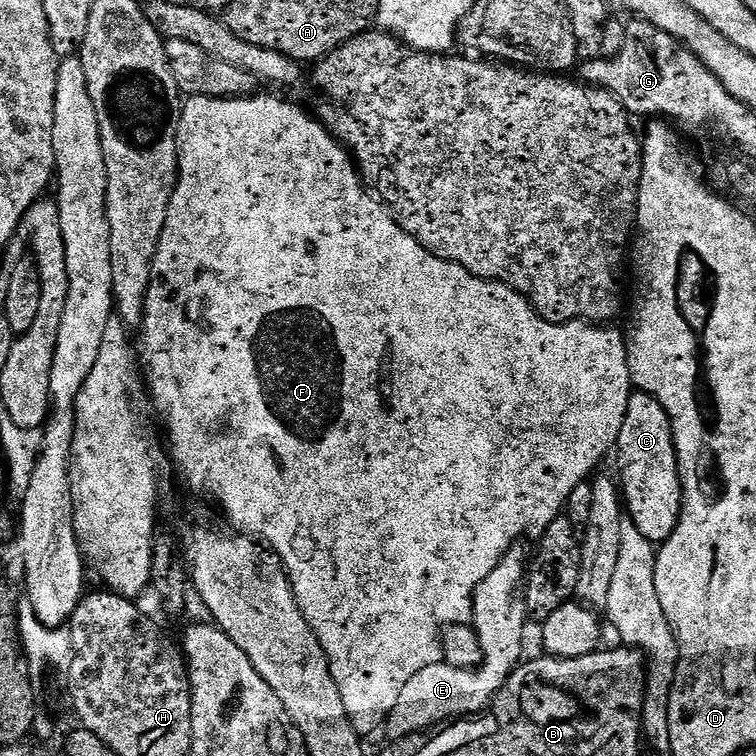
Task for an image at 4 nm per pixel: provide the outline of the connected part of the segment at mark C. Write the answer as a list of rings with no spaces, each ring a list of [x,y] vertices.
[[[633,391],[626,422],[614,456],[620,459],[618,484],[630,520],[649,539],[659,546],[674,534],[684,505],[684,488],[680,485],[680,467],[672,437],[672,423],[666,410],[649,392]]]

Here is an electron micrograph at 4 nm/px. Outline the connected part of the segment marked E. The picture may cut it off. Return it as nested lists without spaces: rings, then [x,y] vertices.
[[[514,546],[500,559],[498,566],[490,572],[487,578],[476,587],[476,593],[472,599],[472,619],[484,651],[483,664],[476,668],[459,668],[441,662],[434,666],[426,666],[426,670],[418,670],[418,674],[414,674],[414,678],[410,678],[410,682],[406,682],[406,686],[402,689],[402,694],[398,698],[398,703],[394,705],[394,710],[390,710],[388,715],[386,729],[388,728],[392,738],[414,736],[423,733],[425,731],[423,728],[428,728],[431,724],[440,726],[453,718],[468,718],[487,709],[488,705],[492,703],[492,699],[500,693],[502,686],[525,655],[523,652],[526,600],[522,595],[525,584],[526,560],[524,564],[524,552],[520,549],[520,546]]]

